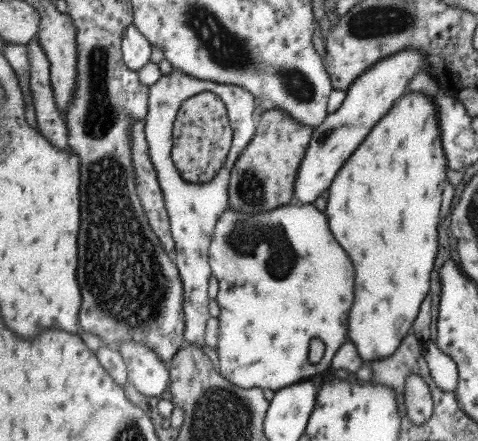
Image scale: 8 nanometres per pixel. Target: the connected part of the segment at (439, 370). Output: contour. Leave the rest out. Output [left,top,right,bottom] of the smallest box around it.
[425,344,457,392]

